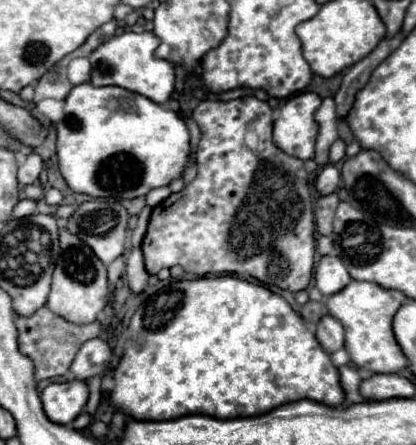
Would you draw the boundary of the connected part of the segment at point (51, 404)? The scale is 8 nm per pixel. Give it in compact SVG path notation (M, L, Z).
M67 381L67 383L51 383L41 393L43 411L49 421L57 425L69 425L77 415L83 413L89 391L85 381Z

